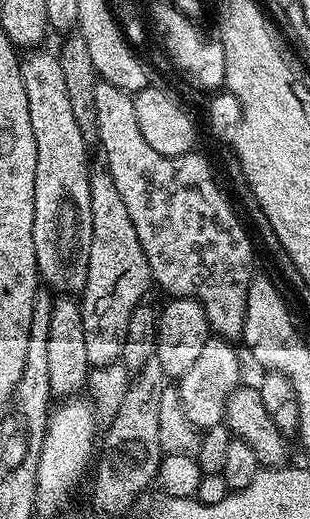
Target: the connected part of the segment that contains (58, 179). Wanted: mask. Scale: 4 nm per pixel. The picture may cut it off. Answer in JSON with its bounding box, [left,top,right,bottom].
[19,50,93,293]

